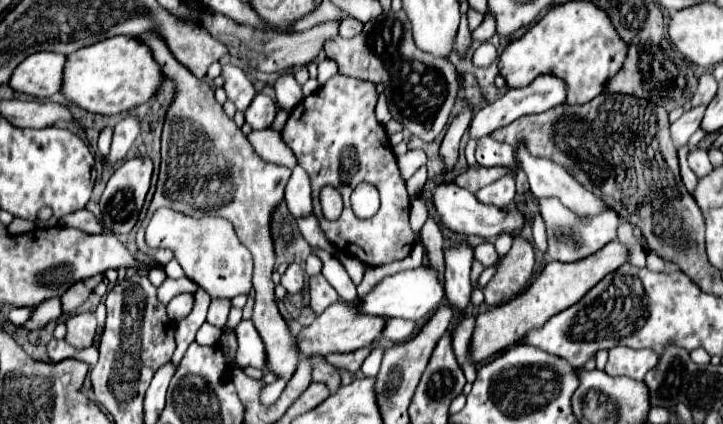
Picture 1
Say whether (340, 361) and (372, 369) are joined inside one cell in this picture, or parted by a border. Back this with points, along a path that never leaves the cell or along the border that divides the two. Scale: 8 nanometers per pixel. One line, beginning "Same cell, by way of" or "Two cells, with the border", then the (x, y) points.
Two cells, with the border (360, 373), (364, 360), (368, 357), (368, 354), (370, 354), (374, 346)

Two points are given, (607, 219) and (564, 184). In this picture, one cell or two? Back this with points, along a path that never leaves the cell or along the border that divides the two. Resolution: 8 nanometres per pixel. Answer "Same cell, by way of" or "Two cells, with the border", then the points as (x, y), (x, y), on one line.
Two cells, with the border (539, 199), (547, 197), (559, 198), (564, 206), (567, 206), (574, 214), (580, 215), (582, 218), (599, 214), (599, 211), (609, 207)

